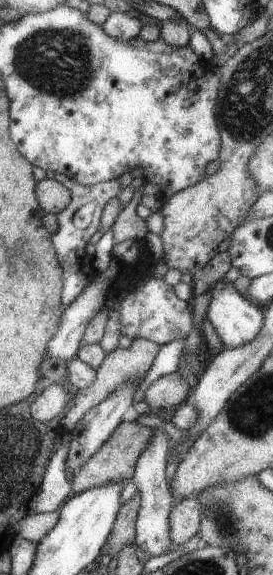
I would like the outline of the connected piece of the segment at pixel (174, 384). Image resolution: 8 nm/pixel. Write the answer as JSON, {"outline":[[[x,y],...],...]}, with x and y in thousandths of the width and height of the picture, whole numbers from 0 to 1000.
{"outline":[[[637,645],[586,654],[549,668],[524,690],[542,708],[626,713],[685,690],[681,683],[689,683],[700,664]]]}

